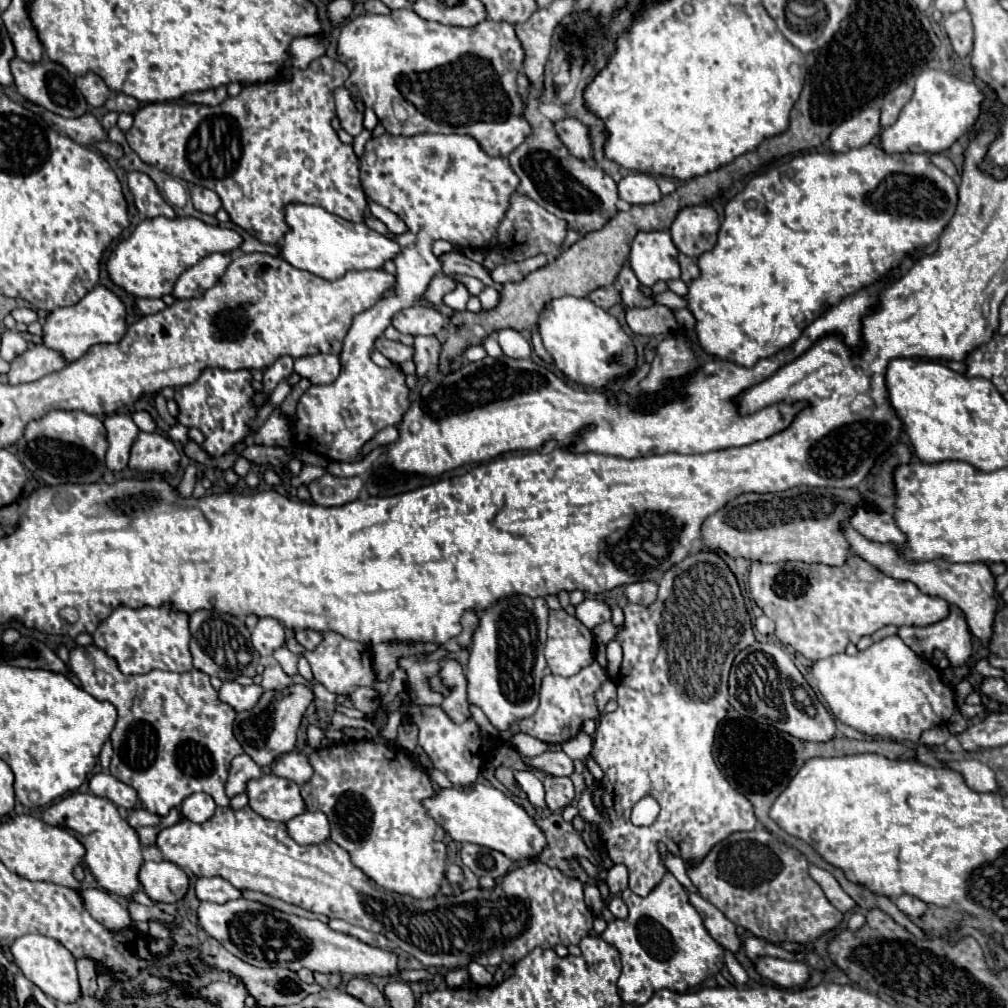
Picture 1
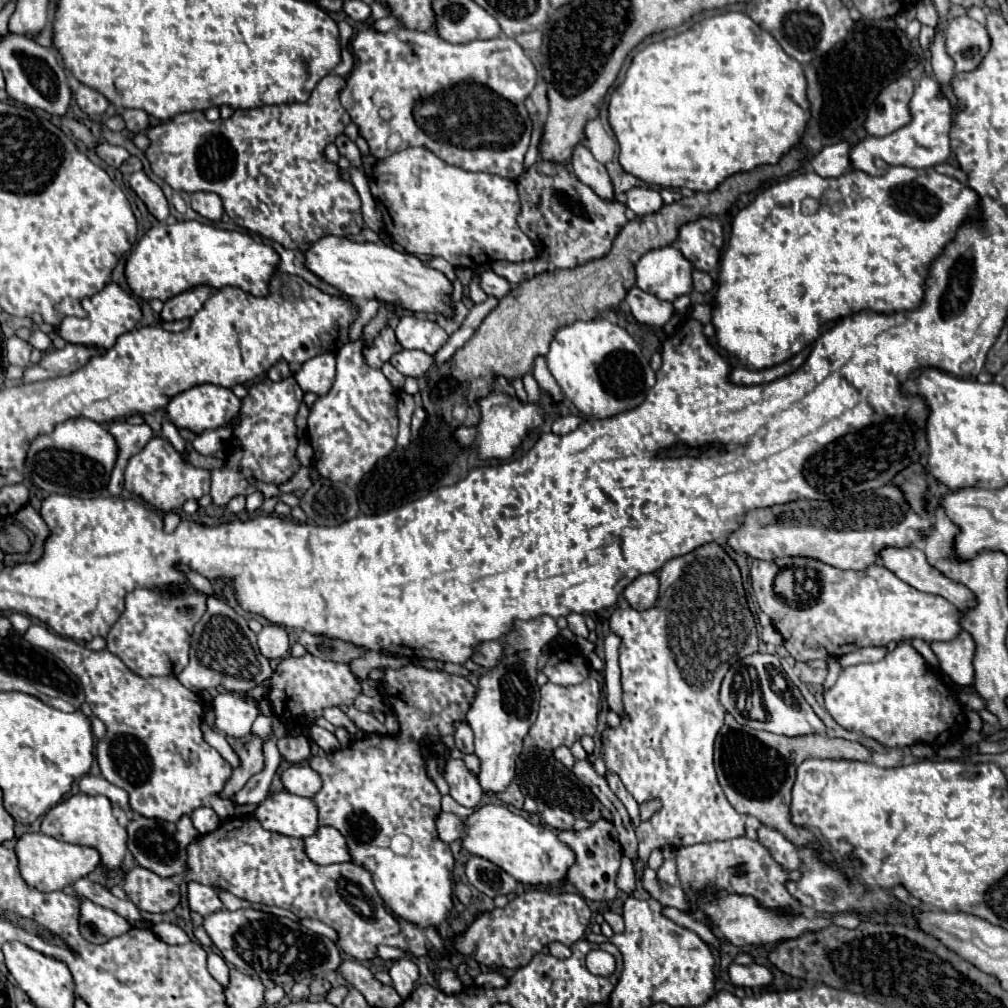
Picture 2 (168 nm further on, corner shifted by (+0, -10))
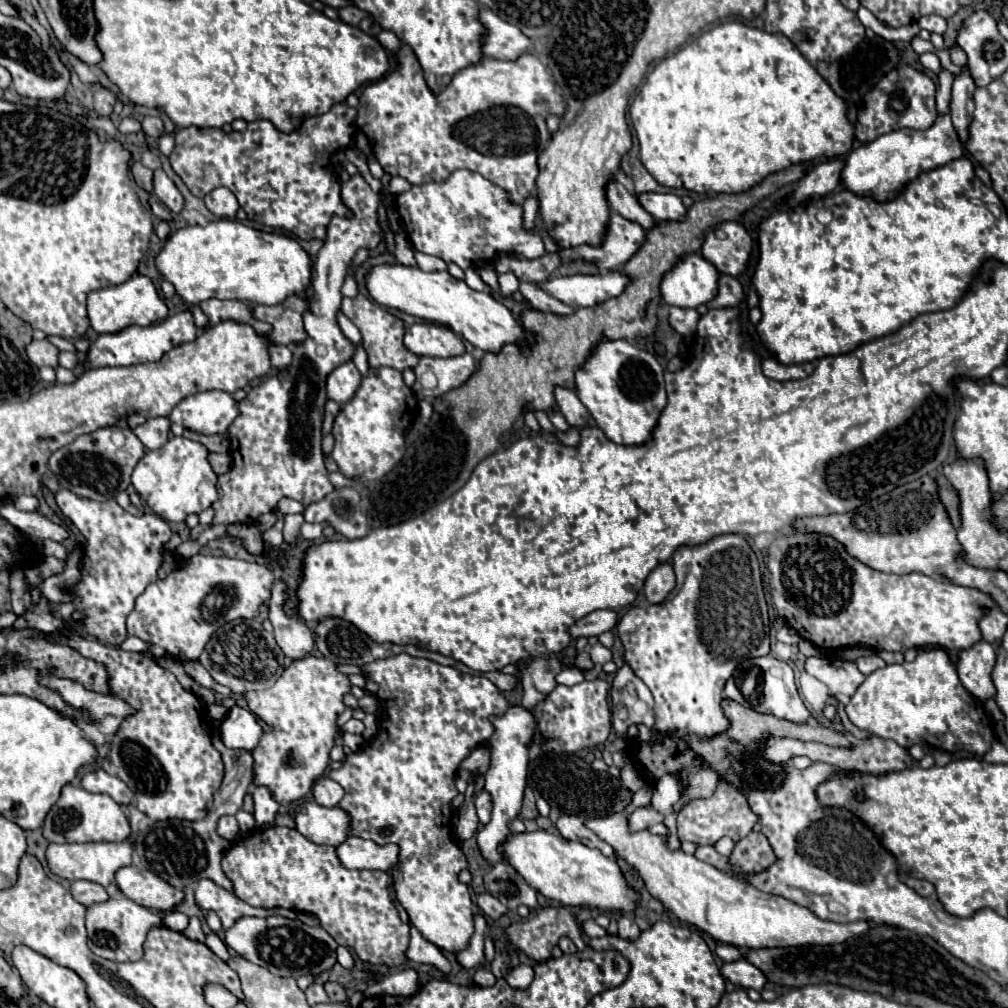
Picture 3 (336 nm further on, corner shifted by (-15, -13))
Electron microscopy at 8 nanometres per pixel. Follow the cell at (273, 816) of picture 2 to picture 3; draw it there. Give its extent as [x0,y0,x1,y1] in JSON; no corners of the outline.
[296,802,350,846]

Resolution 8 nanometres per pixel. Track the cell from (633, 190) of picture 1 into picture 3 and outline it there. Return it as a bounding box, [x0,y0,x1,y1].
[638,192,686,222]

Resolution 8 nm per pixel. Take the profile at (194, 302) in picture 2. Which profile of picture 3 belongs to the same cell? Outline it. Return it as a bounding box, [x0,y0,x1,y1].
[86,312,198,368]

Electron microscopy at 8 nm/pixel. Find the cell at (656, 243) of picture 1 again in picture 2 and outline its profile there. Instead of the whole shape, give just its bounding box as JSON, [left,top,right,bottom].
[635,245,691,301]

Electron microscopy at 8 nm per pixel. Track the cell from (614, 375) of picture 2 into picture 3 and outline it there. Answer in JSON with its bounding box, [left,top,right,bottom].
[576,340,666,446]

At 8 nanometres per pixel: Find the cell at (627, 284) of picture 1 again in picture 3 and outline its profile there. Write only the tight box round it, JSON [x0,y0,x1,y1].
[670,308,700,336]

